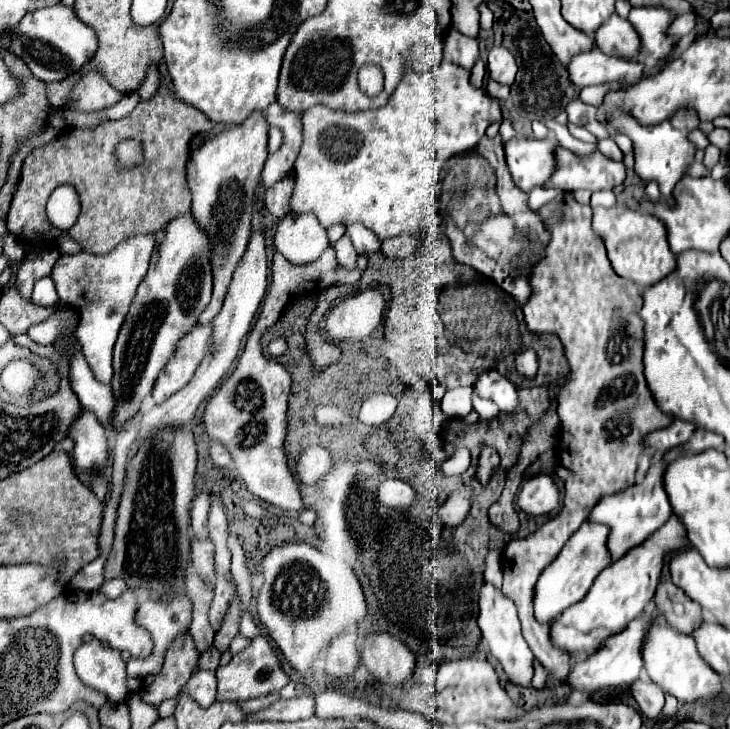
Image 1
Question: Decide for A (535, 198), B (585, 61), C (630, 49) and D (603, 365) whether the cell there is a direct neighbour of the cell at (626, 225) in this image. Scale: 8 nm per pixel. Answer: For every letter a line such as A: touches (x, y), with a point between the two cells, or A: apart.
A: apart
B: apart
C: apart
D: touches (607, 254)

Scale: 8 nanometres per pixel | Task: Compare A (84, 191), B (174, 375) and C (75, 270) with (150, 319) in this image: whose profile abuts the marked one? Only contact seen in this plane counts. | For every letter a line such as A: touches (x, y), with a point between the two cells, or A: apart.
A: touches (180, 215)
B: touches (170, 357)
C: touches (128, 308)

